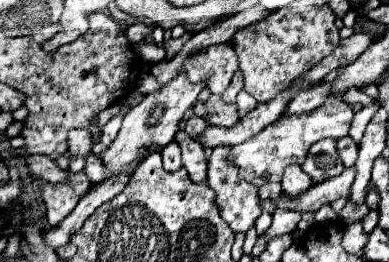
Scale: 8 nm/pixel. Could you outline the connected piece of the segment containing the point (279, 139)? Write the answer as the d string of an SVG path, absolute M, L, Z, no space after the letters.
M330 101L324 107L318 107L314 113L304 113L304 115L294 115L288 119L278 119L278 123L270 123L266 125L258 135L246 139L240 145L230 147L230 163L238 165L242 179L246 179L248 183L254 185L264 185L264 183L272 183L272 181L280 181L282 173L288 165L292 163L302 163L308 149L326 137L332 139L340 139L344 135L348 135L350 123L352 123L352 107L344 101Z

